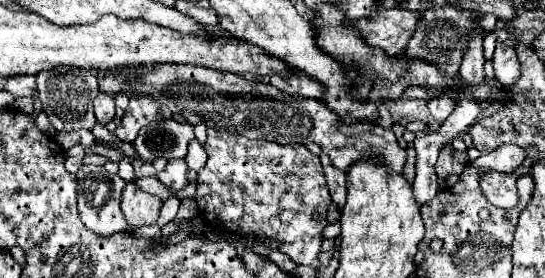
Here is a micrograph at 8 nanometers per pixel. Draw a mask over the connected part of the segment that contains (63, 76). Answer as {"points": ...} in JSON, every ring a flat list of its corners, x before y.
{"points":[[58,67,46,73,38,73,38,97,42,101,44,113,48,115,56,131,92,129,96,125,94,107,92,107,96,93,98,93,98,79,90,69]]}

